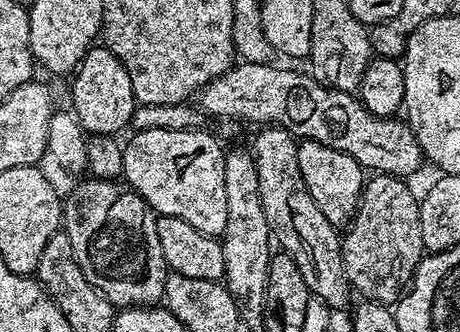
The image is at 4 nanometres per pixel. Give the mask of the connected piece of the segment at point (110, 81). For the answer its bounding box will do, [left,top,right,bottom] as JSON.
[70,44,138,136]

